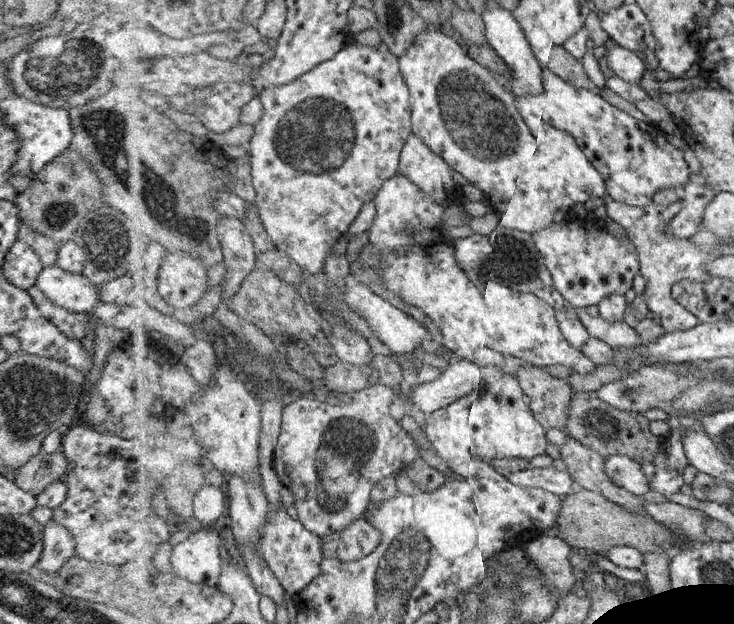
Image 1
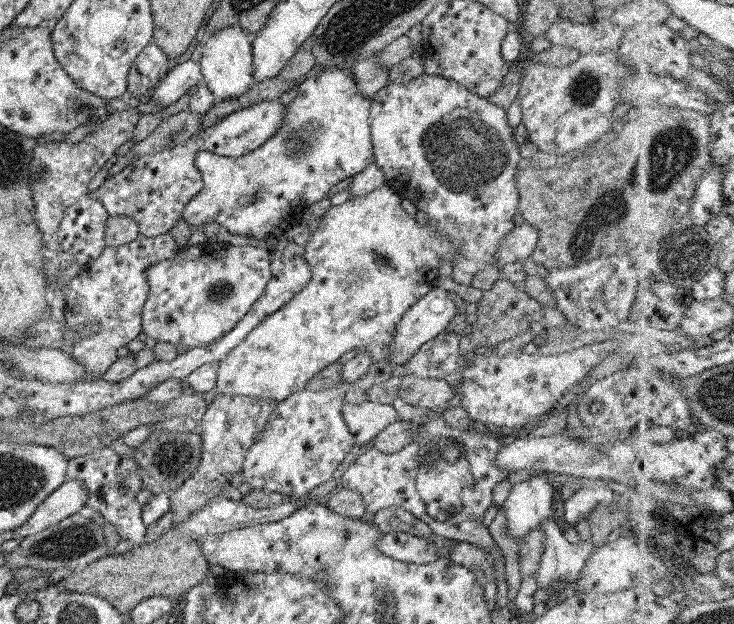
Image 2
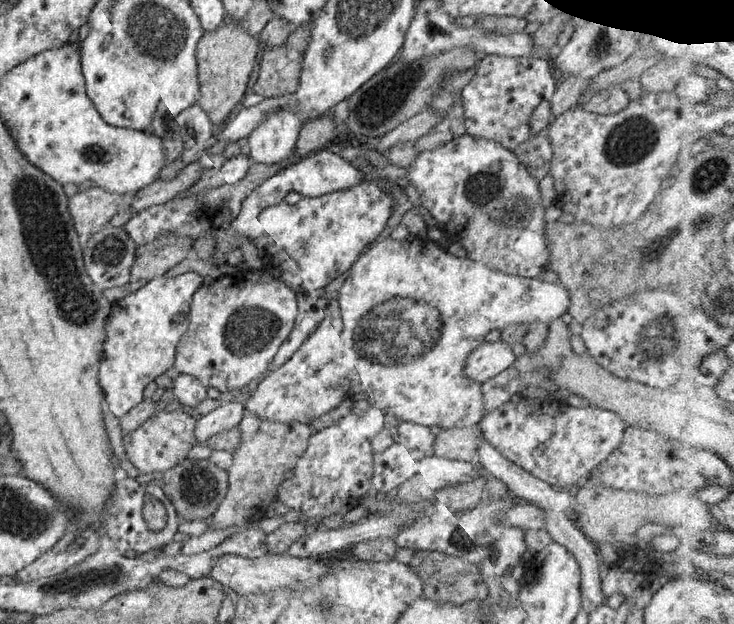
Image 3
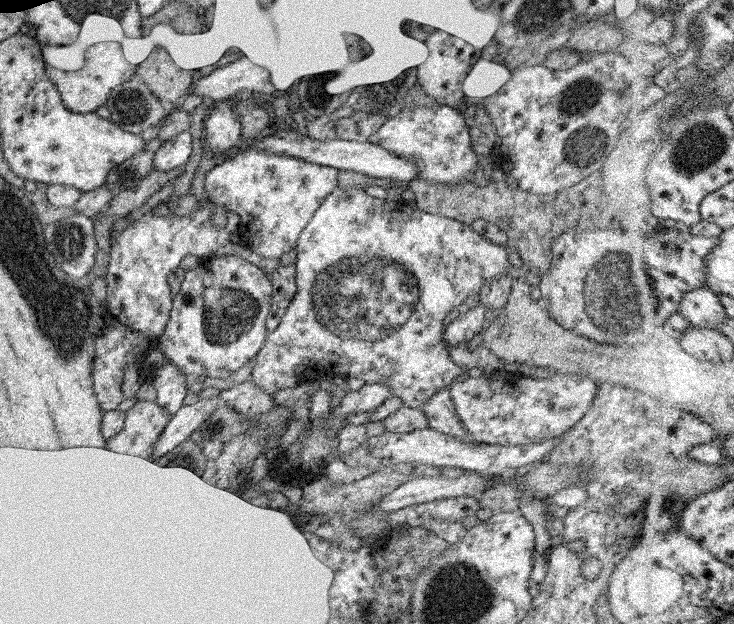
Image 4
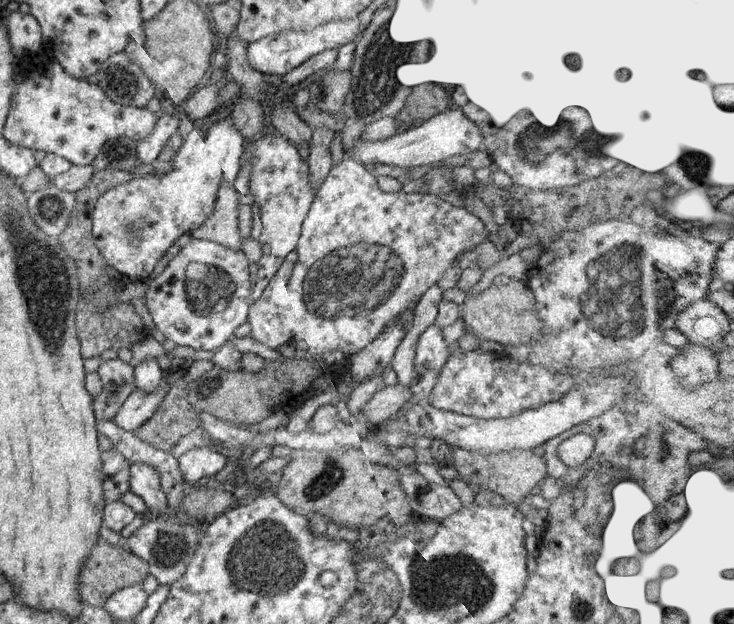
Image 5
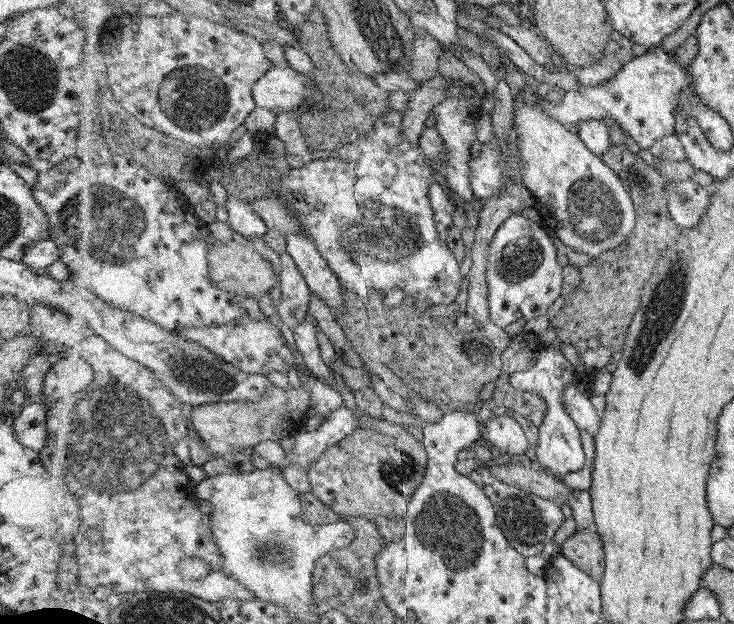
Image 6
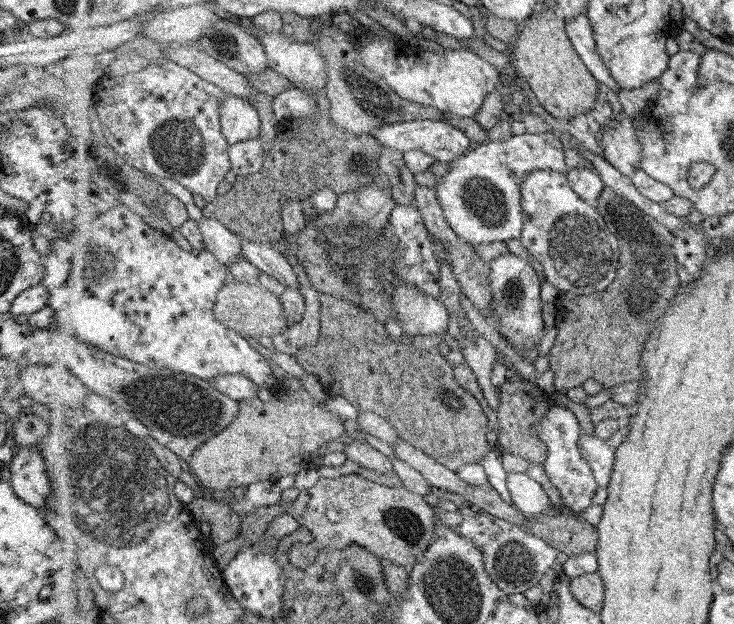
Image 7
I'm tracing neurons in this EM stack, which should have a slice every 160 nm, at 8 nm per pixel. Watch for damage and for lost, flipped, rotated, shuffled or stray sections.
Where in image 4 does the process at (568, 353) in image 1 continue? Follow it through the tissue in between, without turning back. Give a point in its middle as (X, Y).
(373, 276)

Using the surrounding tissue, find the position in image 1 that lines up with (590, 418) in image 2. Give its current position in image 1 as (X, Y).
(195, 407)

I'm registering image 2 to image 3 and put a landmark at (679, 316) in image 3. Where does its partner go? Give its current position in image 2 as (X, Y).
(635, 261)

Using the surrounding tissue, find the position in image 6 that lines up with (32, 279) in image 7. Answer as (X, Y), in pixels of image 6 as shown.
(42, 236)

